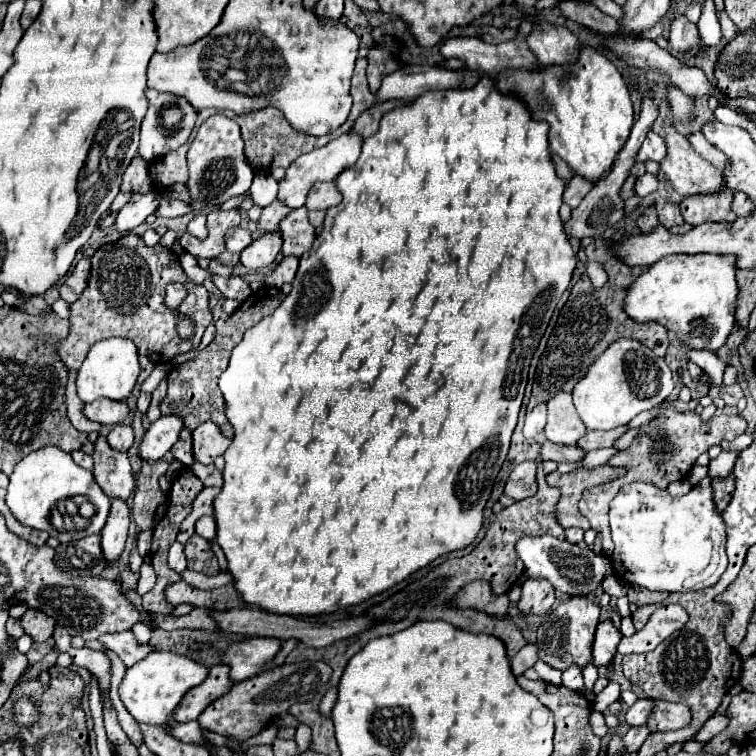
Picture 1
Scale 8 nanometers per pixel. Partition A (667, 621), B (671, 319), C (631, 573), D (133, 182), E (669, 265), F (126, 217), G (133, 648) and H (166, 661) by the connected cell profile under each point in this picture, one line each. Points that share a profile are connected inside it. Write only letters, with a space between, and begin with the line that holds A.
A
B E
C
D
F
G
H

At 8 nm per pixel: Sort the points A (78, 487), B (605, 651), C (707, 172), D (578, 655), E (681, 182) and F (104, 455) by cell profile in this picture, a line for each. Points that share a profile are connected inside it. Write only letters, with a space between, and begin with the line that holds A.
A
B
C E
D
F

